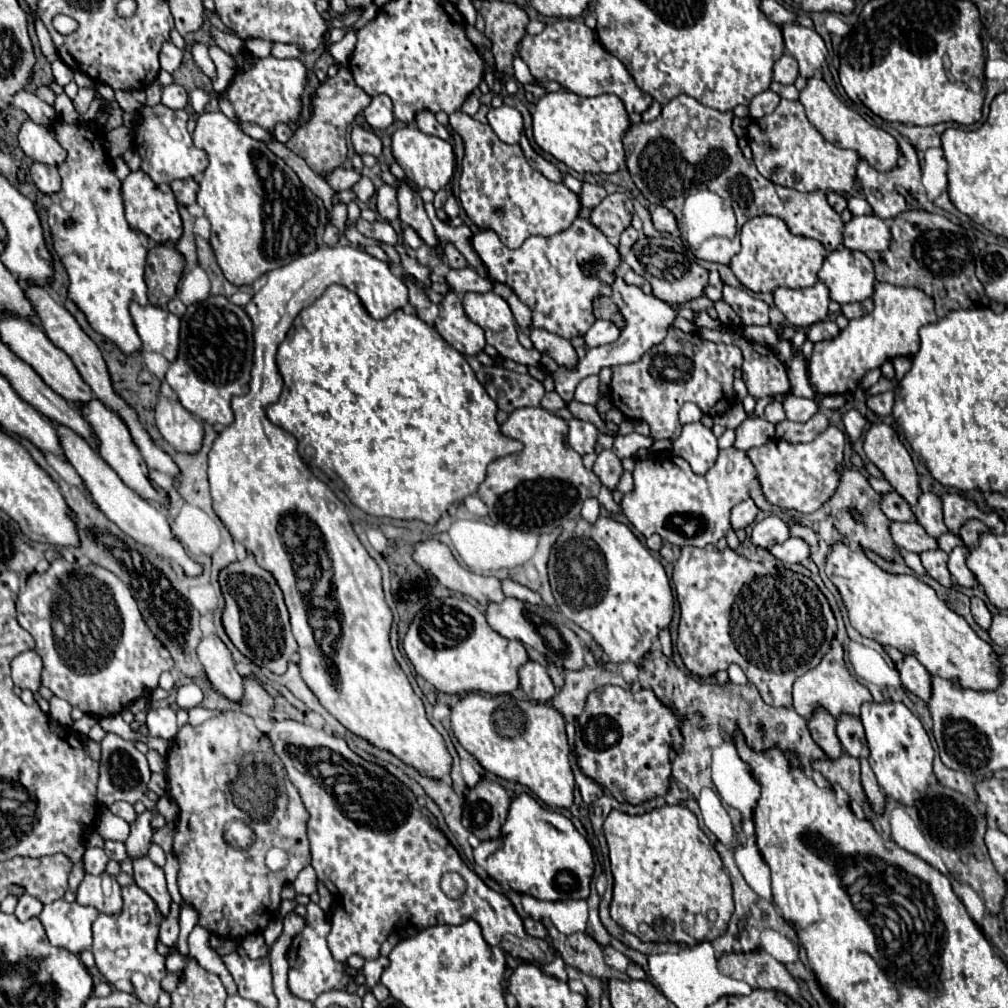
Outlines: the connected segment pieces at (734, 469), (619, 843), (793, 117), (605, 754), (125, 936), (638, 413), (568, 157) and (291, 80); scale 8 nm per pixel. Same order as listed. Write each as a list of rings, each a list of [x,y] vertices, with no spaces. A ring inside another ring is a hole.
[[[734,447],[722,449],[716,465],[706,475],[692,473],[684,459],[672,455],[638,459],[632,475],[634,491],[624,495],[620,503],[624,515],[644,537],[658,533],[664,541],[678,547],[706,547],[722,539],[730,531],[730,509],[748,497],[748,483],[756,479],[746,453]]]
[[[664,805],[662,809],[654,809],[652,813],[630,817],[620,811],[612,811],[604,821],[604,833],[610,849],[610,863],[614,875],[614,897],[610,905],[612,919],[644,943],[686,943],[696,945],[698,941],[690,937],[682,923],[686,913],[706,915],[708,911],[716,911],[716,921],[710,923],[710,931],[706,939],[716,939],[726,931],[726,925],[734,913],[732,901],[732,883],[724,871],[722,859],[708,837],[702,833],[696,815],[682,805]]]
[[[782,99],[774,113],[764,115],[762,119],[756,119],[752,123],[750,135],[760,135],[756,139],[750,139],[750,147],[758,171],[772,183],[802,193],[810,193],[816,189],[826,193],[848,193],[852,189],[856,179],[856,165],[860,161],[858,153],[828,143],[820,135],[820,131],[806,119],[800,101]]]
[[[606,685],[596,689],[588,695],[586,707],[582,715],[576,719],[576,735],[574,735],[574,755],[578,769],[594,779],[604,793],[610,793],[616,801],[626,805],[640,805],[650,799],[662,797],[670,791],[670,777],[672,777],[672,753],[674,753],[674,739],[672,729],[680,729],[684,717],[678,715],[672,707],[666,707],[662,699],[654,695],[650,689],[622,689],[614,685]]]
[[[122,887],[122,911],[118,915],[98,915],[92,923],[94,943],[92,953],[98,971],[118,989],[136,995],[146,1005],[156,1005],[162,993],[160,981],[166,977],[166,959],[156,951],[158,929],[162,915],[158,915],[158,905],[140,887]]]
[[[672,327],[664,343],[652,347],[640,361],[612,367],[612,383],[610,383],[610,399],[616,409],[620,409],[628,419],[642,419],[650,425],[650,435],[654,439],[676,439],[680,435],[680,421],[678,411],[686,401],[696,403],[702,413],[706,415],[722,415],[734,405],[734,391],[732,391],[732,375],[736,365],[742,365],[742,353],[736,345],[716,345],[702,339],[696,333],[682,333],[680,329]]]
[[[570,91],[546,93],[532,113],[534,141],[578,173],[616,173],[624,165],[622,135],[630,127],[624,103],[616,95],[578,97]]]
[[[266,57],[266,59],[258,59],[250,69],[234,77],[234,81],[222,93],[230,99],[240,119],[252,121],[272,133],[276,123],[294,125],[298,121],[300,95],[304,91],[304,85],[306,85],[306,67],[298,59]],[[250,103],[254,105],[254,109],[250,109]]]

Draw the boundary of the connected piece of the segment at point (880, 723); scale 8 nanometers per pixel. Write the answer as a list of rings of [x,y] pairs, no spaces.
[[[864,703],[860,721],[866,729],[866,739],[870,747],[870,767],[876,773],[878,785],[884,795],[892,801],[912,807],[928,787],[932,777],[934,749],[930,739],[916,715],[904,703]]]

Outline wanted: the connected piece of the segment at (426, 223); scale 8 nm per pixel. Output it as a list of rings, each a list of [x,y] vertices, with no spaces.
[[[402,183],[402,187],[398,189],[398,203],[400,203],[400,221],[404,225],[412,227],[428,247],[436,249],[440,245],[440,241],[424,211],[424,203],[414,191],[410,191],[410,187],[406,183]]]

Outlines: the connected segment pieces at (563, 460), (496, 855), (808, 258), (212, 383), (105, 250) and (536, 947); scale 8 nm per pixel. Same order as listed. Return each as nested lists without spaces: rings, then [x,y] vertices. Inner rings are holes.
[[[522,407],[500,429],[506,437],[522,441],[524,449],[488,465],[488,475],[478,489],[478,497],[488,505],[490,519],[534,535],[552,533],[556,527],[578,521],[582,503],[598,497],[600,479],[582,465],[582,457],[566,443],[566,421],[542,407]]]
[[[520,793],[510,803],[502,837],[480,843],[476,861],[504,889],[526,893],[540,901],[588,899],[590,895],[594,859],[588,841],[576,831],[570,819],[540,807],[526,793]]]
[[[772,215],[754,217],[746,221],[740,239],[742,239],[742,251],[734,255],[730,269],[738,277],[738,281],[754,293],[774,293],[778,285],[790,289],[812,287],[818,281],[818,271],[828,255],[822,243],[808,237],[792,235],[786,223]]]
[[[208,297],[206,301],[194,303],[186,309],[182,317],[182,329],[180,329],[180,351],[174,363],[170,363],[170,369],[166,373],[166,383],[174,389],[180,403],[198,419],[210,423],[210,425],[230,425],[234,421],[230,399],[232,395],[244,395],[248,391],[250,383],[250,369],[252,369],[252,355],[254,355],[254,343],[252,343],[252,323],[246,311],[232,301],[226,301],[226,297]]]
[[[54,121],[52,133],[56,141],[66,149],[66,161],[58,167],[62,177],[62,189],[54,193],[52,205],[48,209],[48,227],[54,241],[54,251],[60,257],[66,273],[68,273],[68,297],[78,305],[78,309],[86,315],[90,327],[104,335],[106,339],[112,339],[116,347],[124,355],[140,353],[142,341],[134,329],[132,317],[130,317],[130,303],[136,301],[138,305],[148,305],[146,299],[146,283],[144,283],[144,267],[146,267],[146,255],[150,249],[150,241],[146,235],[130,229],[126,217],[124,217],[124,203],[122,203],[122,183],[114,175],[110,159],[106,155],[106,149],[102,149],[102,135],[92,131],[92,125],[86,123],[74,123],[68,125],[64,121]]]
[[[294,719],[272,721],[272,729],[268,731],[268,739],[272,741],[274,753],[276,753],[276,755],[280,757],[280,761],[284,763],[290,781],[298,787],[298,791],[300,791],[300,795],[302,795],[302,801],[304,801],[304,807],[306,807],[306,811],[310,813],[310,819],[308,819],[308,839],[310,839],[310,851],[312,851],[312,867],[316,869],[318,879],[330,889],[330,893],[332,893],[332,897],[334,897],[334,913],[332,913],[332,917],[330,917],[332,931],[330,931],[330,935],[328,935],[328,947],[330,947],[330,951],[332,951],[332,955],[334,955],[334,959],[336,959],[338,963],[347,963],[347,959],[350,955],[362,955],[364,959],[376,959],[376,957],[380,957],[380,945],[384,943],[384,939],[386,939],[390,933],[396,933],[396,931],[400,931],[400,929],[404,929],[404,927],[408,927],[408,925],[418,925],[418,927],[424,927],[424,929],[426,929],[426,927],[444,925],[444,923],[446,923],[446,925],[462,925],[462,923],[468,921],[468,919],[474,919],[474,921],[482,927],[482,935],[484,935],[484,939],[486,939],[488,945],[502,947],[504,951],[508,951],[508,953],[510,953],[512,957],[516,957],[516,959],[524,959],[524,961],[530,961],[530,963],[536,961],[536,965],[552,963],[554,959],[558,959],[558,953],[550,947],[548,939],[534,939],[534,945],[522,945],[522,943],[518,943],[518,939],[532,941],[532,937],[526,935],[524,925],[522,925],[522,919],[516,915],[512,903],[510,903],[502,893],[496,893],[496,891],[492,891],[490,887],[486,887],[484,881],[482,881],[474,871],[470,871],[470,869],[464,865],[464,861],[460,859],[458,851],[456,851],[456,849],[448,843],[448,839],[438,831],[438,823],[436,823],[436,819],[432,817],[432,813],[430,813],[428,809],[424,809],[424,807],[422,807],[422,813],[420,813],[420,803],[416,801],[414,793],[412,793],[408,787],[406,787],[406,793],[404,793],[404,785],[402,785],[394,775],[390,775],[390,773],[388,773],[386,769],[382,769],[380,765],[370,763],[370,761],[364,761],[362,757],[358,757],[356,753],[352,753],[352,751],[348,749],[348,745],[346,745],[344,739],[334,737],[334,735],[328,735],[328,733],[324,733],[322,729],[312,729],[312,727],[308,727],[308,725],[304,725],[304,723],[298,723],[298,721],[294,721]],[[448,871],[460,873],[460,875],[464,877],[464,881],[466,881],[466,891],[464,891],[464,895],[462,895],[460,899],[450,899],[450,897],[444,895],[444,891],[440,889],[440,879],[442,879],[442,875],[448,873]]]

